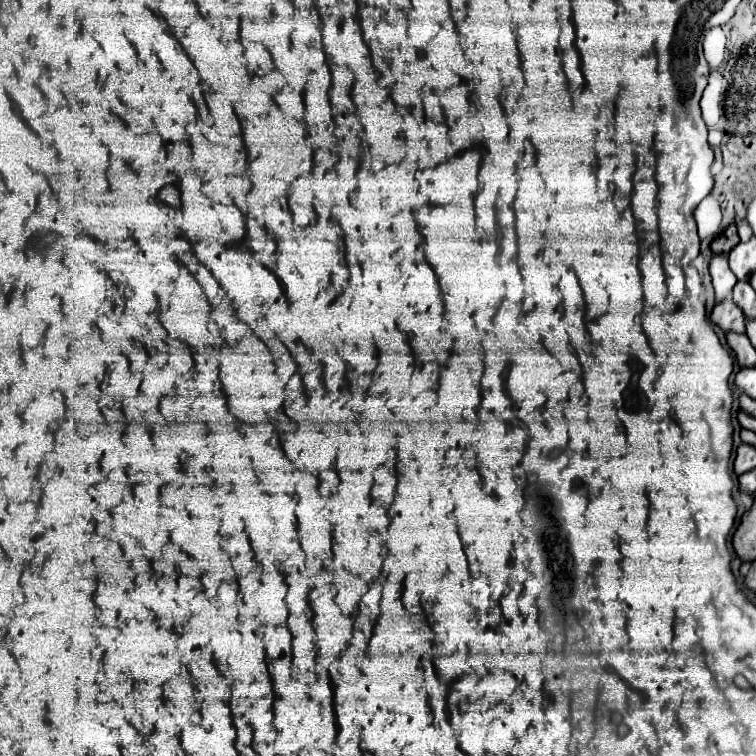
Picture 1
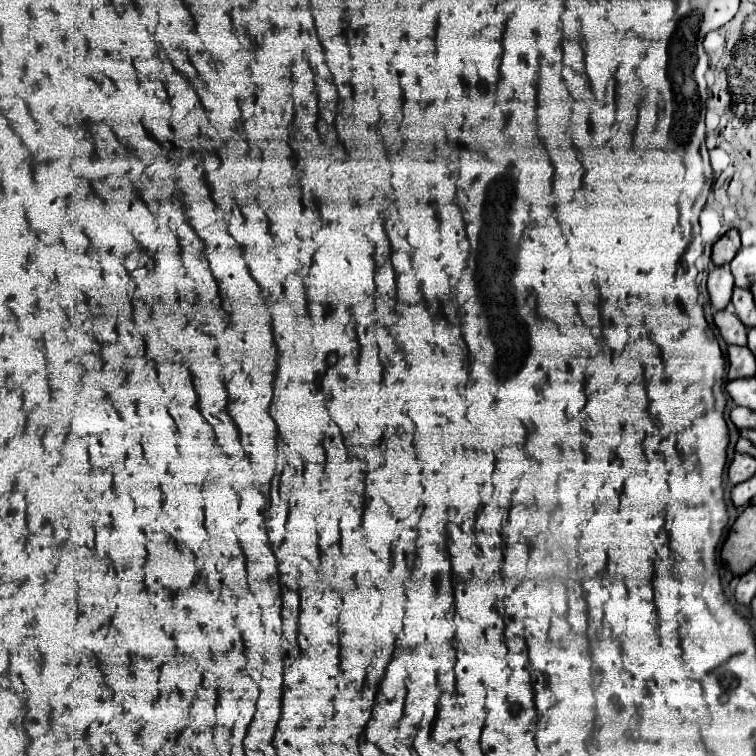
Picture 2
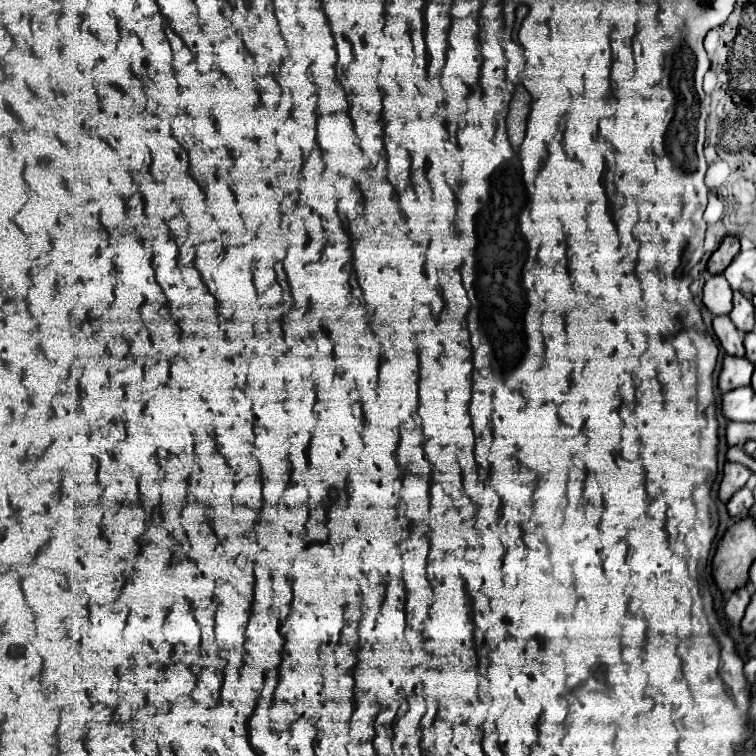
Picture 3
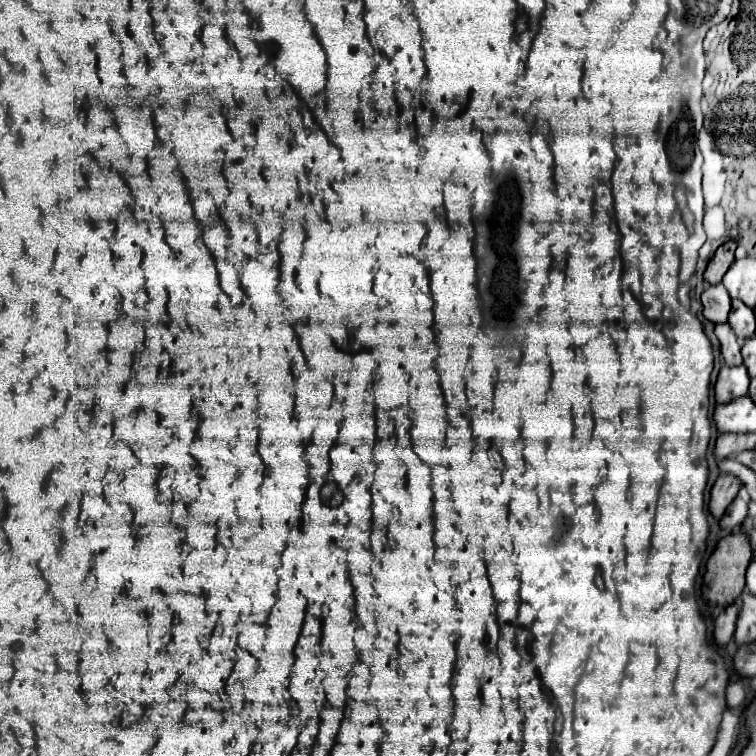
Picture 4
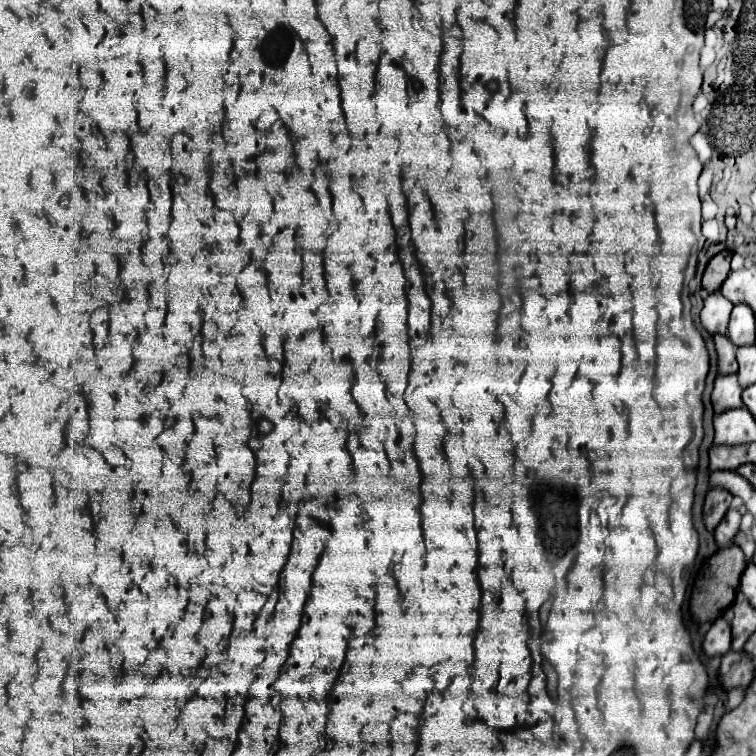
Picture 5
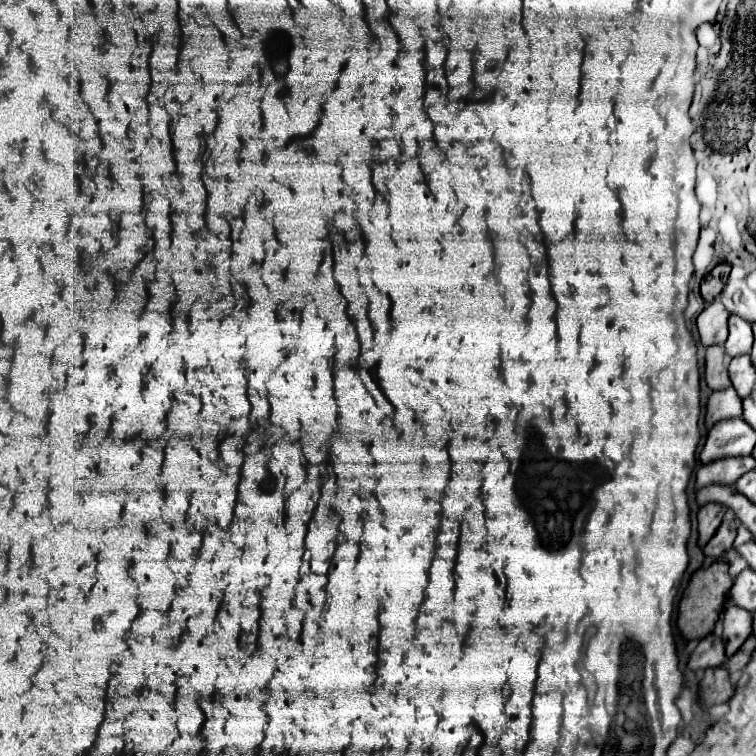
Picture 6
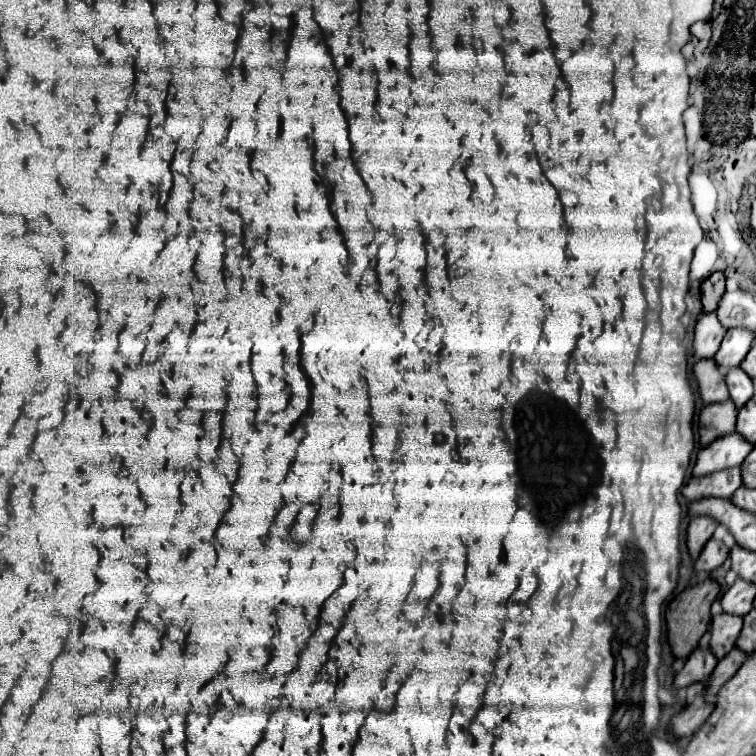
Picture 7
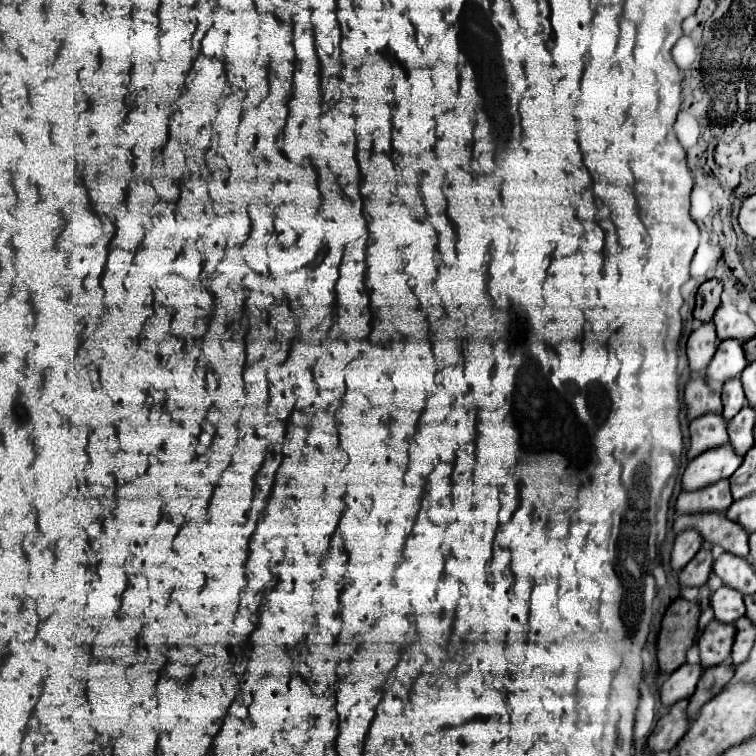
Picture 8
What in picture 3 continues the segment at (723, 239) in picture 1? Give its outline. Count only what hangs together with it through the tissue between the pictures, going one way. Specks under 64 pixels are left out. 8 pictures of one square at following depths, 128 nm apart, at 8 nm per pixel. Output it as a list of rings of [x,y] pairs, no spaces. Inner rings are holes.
[[[726,236],[720,244],[720,248],[710,256],[708,260],[708,272],[710,274],[722,274],[724,268],[736,258],[740,252],[740,242],[734,236]]]

